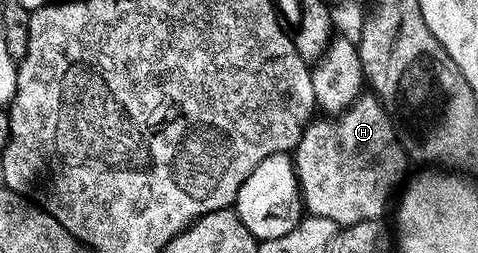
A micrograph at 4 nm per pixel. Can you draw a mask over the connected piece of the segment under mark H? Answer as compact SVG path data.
M374 94L360 96L334 118L312 119L293 150L304 209L310 215L329 218L337 226L380 219L395 187L397 192L404 183L407 160L396 121Z

